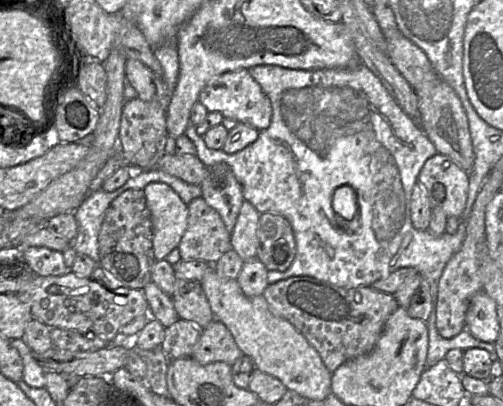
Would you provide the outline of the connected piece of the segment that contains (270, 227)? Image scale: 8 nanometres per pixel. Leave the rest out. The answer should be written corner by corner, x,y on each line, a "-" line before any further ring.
260,215
257,259
268,271
285,271
296,255
296,241
290,222
281,215

